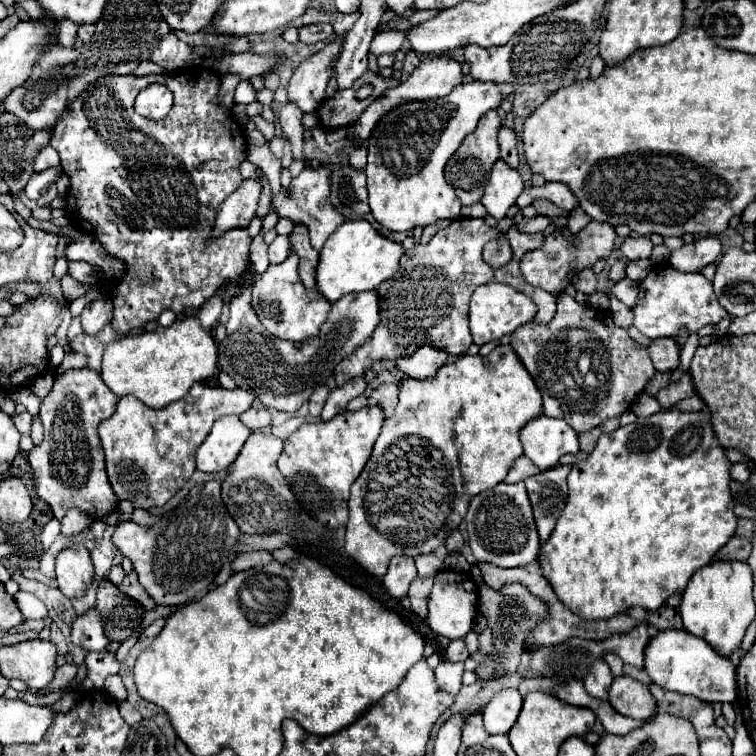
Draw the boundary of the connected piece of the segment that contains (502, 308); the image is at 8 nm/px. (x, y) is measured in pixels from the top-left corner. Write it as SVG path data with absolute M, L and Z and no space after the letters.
M485 283L475 289L471 297L471 307L469 307L469 327L473 335L473 343L483 345L493 339L501 339L503 335L511 335L519 325L531 321L535 317L535 303L513 289L511 285L501 285L501 283Z

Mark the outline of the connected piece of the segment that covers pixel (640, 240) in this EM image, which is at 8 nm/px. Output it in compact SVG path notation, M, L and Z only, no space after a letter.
M625 237L625 241L619 247L623 251L623 255L633 261L633 259L647 259L651 255L653 243L649 241L649 237Z

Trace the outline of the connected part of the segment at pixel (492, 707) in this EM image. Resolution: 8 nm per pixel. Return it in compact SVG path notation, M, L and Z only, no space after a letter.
M503 689L491 697L483 709L485 731L489 735L507 735L521 711L521 695L515 689Z

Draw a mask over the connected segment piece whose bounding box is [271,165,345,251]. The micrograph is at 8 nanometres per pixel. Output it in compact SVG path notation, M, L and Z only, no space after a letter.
M325 165L319 171L315 171L311 167L305 167L291 181L289 191L283 191L281 189L281 193L277 197L273 197L273 201L271 201L271 205L277 209L279 217L287 217L287 219L291 219L295 223L305 223L309 227L311 245L317 251L323 249L323 243L329 239L329 235L335 233L335 229L339 229L341 223L345 221L343 215L337 215L335 207L331 207L329 191L331 191L331 185L329 185L329 169Z

